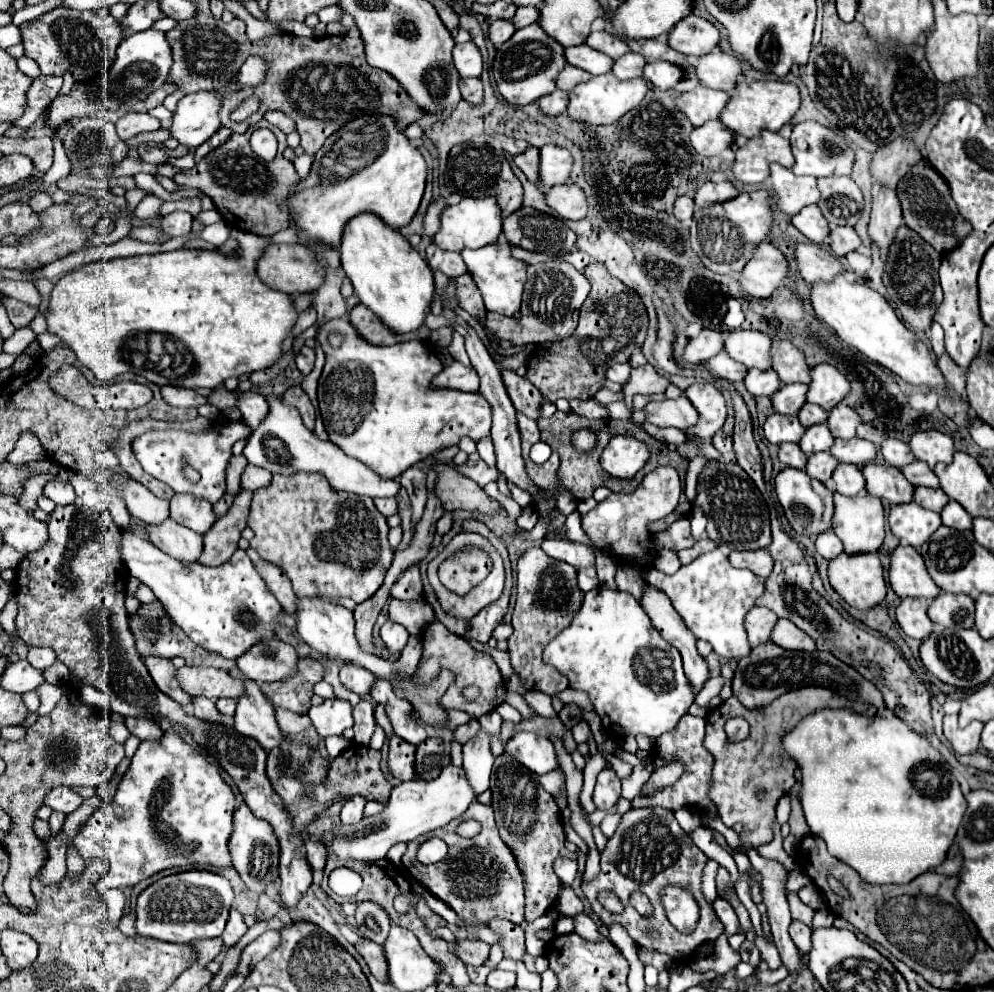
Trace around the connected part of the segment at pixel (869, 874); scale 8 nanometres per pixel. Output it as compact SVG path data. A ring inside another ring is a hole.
M819 709L817 713L809 713L809 717L805 717L805 721L797 723L797 727L793 727L789 733L785 733L785 737L781 737L783 741L783 751L785 755L795 761L797 769L801 771L801 789L799 789L799 799L803 805L803 813L807 819L807 825L811 829L813 835L821 837L827 843L827 849L833 857L837 857L839 861L851 865L863 881L871 883L871 885L885 885L885 883L909 883L913 881L917 875L931 871L933 867L941 865L947 849L951 847L957 827L961 823L961 817L967 809L967 801L959 789L959 781L953 777L951 767L947 765L947 761L943 759L943 755L931 747L929 739L925 739L921 733L917 733L915 729L911 729L905 721L901 721L899 717L867 717L861 715L853 709Z

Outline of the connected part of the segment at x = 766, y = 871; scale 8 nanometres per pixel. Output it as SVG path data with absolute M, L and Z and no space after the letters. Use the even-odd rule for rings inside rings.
M747 849L747 857L751 859L753 867L763 875L763 889L761 889L763 903L767 905L773 943L781 955L783 967L787 967L789 975L797 975L801 971L803 963L801 963L801 955L799 955L797 947L793 945L793 941L789 937L791 913L789 913L787 897L783 893L783 881L787 877L787 871L783 869L781 863L761 857L755 849Z

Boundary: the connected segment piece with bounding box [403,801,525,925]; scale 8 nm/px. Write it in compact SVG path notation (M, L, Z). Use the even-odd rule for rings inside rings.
M473 801L465 815L453 819L451 825L445 825L443 829L437 829L437 831L425 835L425 839L435 837L435 835L447 843L451 861L423 865L415 857L421 837L415 841L409 841L407 853L403 855L403 865L415 877L415 881L419 885L423 885L431 895L445 901L467 923L477 923L477 921L487 923L491 917L503 917L503 919L509 919L519 925L523 921L523 909L525 909L523 877L521 877L521 871L517 867L513 853L499 837L493 809L487 805L481 805L479 801ZM467 819L475 819L475 821L487 823L487 825L483 825L483 831L479 835L475 835L473 839L463 839L455 833L455 829L457 829L457 825L461 825Z

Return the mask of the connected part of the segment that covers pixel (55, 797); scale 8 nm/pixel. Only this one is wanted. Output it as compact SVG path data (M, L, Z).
M57 787L51 789L49 795L45 797L45 805L49 805L53 811L61 811L61 813L71 813L81 805L81 797L77 791L73 791L71 787Z

